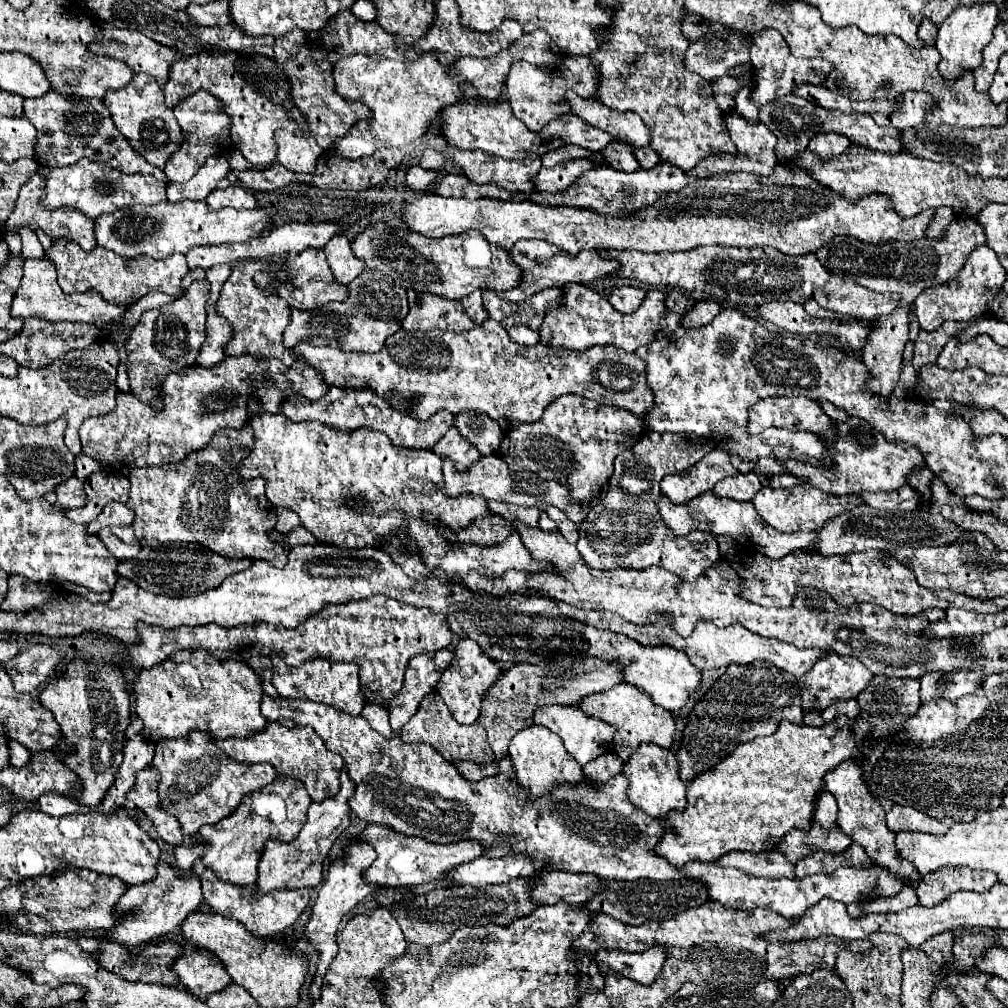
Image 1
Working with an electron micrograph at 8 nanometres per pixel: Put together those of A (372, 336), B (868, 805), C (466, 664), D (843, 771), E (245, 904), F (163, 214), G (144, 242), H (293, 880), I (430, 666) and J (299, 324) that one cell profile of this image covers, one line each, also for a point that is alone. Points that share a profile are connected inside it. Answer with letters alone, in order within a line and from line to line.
A J
B D
C
E
F G
H
I

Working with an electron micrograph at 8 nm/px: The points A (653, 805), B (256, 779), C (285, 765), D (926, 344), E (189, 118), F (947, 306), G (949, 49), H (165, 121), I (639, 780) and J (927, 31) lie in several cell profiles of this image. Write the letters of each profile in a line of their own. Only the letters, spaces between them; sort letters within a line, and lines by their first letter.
A I
B
C
D
E
F
G
H
J

